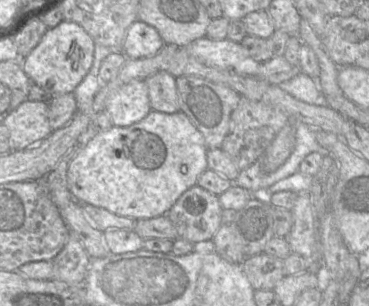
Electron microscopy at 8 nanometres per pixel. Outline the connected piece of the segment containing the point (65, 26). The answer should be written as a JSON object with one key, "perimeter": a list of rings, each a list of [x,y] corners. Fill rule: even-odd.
{"perimeter":[[[61,21],[42,36],[39,43],[21,60],[25,74],[33,84],[53,95],[72,93],[92,66],[95,42],[77,23]]]}

